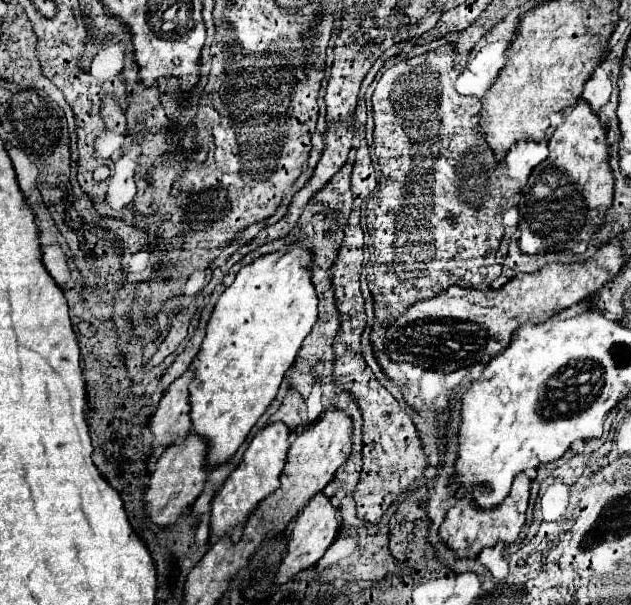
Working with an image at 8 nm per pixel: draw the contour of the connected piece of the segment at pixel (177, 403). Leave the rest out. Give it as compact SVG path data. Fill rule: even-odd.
M188 368L178 380L174 380L160 400L154 416L150 418L150 430L154 434L152 450L162 450L174 442L182 442L188 434L190 422L190 392L188 386L194 380L194 370Z

